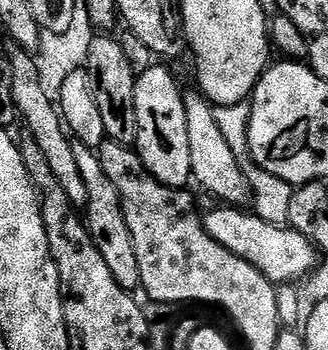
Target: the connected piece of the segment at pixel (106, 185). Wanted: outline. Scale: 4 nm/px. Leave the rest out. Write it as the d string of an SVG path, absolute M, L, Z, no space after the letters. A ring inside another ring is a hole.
M74 142L75 162L79 164L79 173L83 173L83 181L87 185L87 205L83 209L85 227L95 241L95 249L103 253L103 261L111 268L115 281L125 291L133 293L141 286L139 277L139 260L135 258L135 241L131 241L131 229L127 229L127 217L123 217L123 205L119 201L119 189L103 173L103 165L99 161L94 148Z

